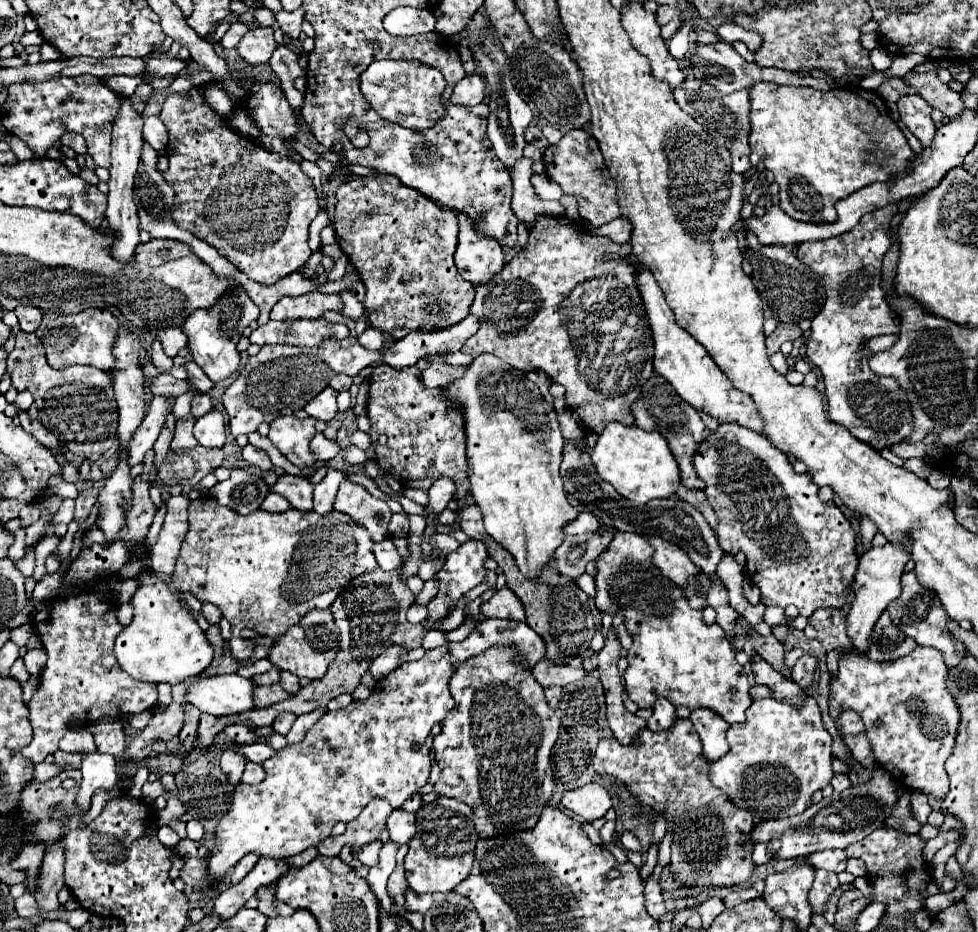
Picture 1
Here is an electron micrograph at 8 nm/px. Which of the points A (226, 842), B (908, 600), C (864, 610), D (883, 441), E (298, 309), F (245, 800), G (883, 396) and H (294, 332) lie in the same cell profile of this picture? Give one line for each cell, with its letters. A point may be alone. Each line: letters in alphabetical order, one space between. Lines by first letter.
A F
B
C
D G
E
H

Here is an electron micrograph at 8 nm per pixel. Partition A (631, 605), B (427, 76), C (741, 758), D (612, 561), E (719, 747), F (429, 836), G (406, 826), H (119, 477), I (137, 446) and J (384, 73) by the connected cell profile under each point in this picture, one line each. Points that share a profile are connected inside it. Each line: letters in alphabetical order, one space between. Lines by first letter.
A D
B J
C
E
F
G
H
I

